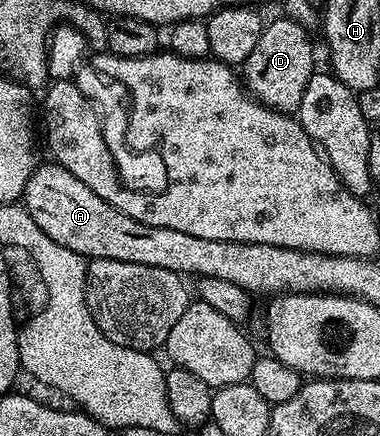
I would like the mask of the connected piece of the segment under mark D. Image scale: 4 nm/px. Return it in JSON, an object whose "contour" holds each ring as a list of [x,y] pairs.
{"contour":[[[277,17],[265,24],[260,33],[260,41],[256,41],[256,49],[252,49],[252,53],[248,53],[248,57],[240,65],[240,78],[247,91],[258,100],[259,103],[263,103],[265,107],[271,107],[273,111],[285,111],[287,113],[297,112],[298,106],[300,105],[300,97],[304,97],[304,89],[308,89],[308,81],[316,73],[316,67],[314,67],[314,45],[310,41],[312,39],[311,32],[305,31],[304,28],[301,28],[300,25],[285,17]]]}

